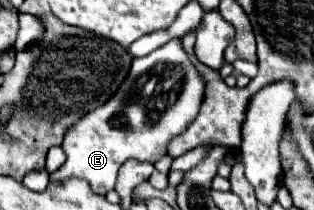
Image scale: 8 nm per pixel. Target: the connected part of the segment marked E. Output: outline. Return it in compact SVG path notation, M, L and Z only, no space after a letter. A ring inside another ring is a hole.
M182 38L166 42L148 56L134 58L120 90L102 106L84 114L78 122L74 122L74 126L70 126L62 142L66 162L50 174L50 182L84 178L96 194L108 194L114 190L118 170L126 160L136 158L154 164L166 156L166 144L188 130L200 110L202 98L204 82L186 54ZM140 76L146 76L146 82L136 86L136 78Z

